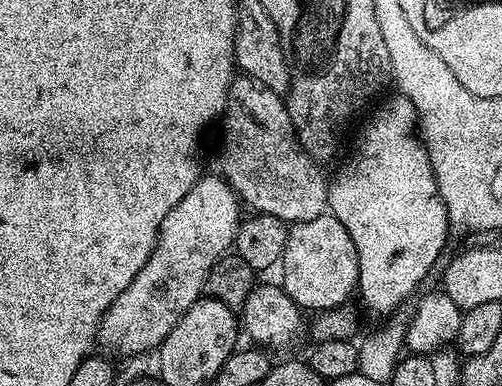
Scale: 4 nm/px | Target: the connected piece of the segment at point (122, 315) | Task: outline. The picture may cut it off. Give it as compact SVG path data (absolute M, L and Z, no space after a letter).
M199 175L198 181L168 210L168 218L158 228L158 240L140 274L128 282L128 290L108 306L98 340L122 356L153 353L168 338L176 322L203 295L212 266L234 247L238 233L240 199L221 175Z

